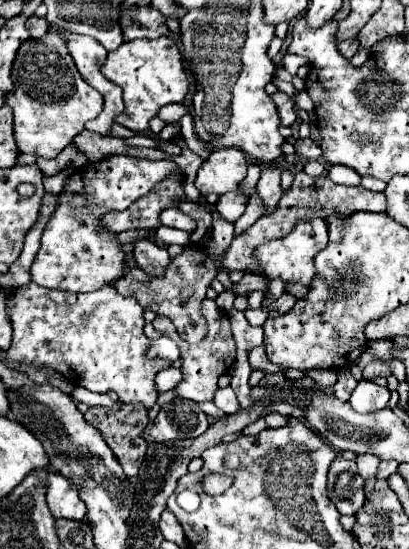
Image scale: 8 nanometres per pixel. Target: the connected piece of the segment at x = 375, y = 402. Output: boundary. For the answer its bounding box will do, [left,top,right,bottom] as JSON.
[349,380,389,414]

